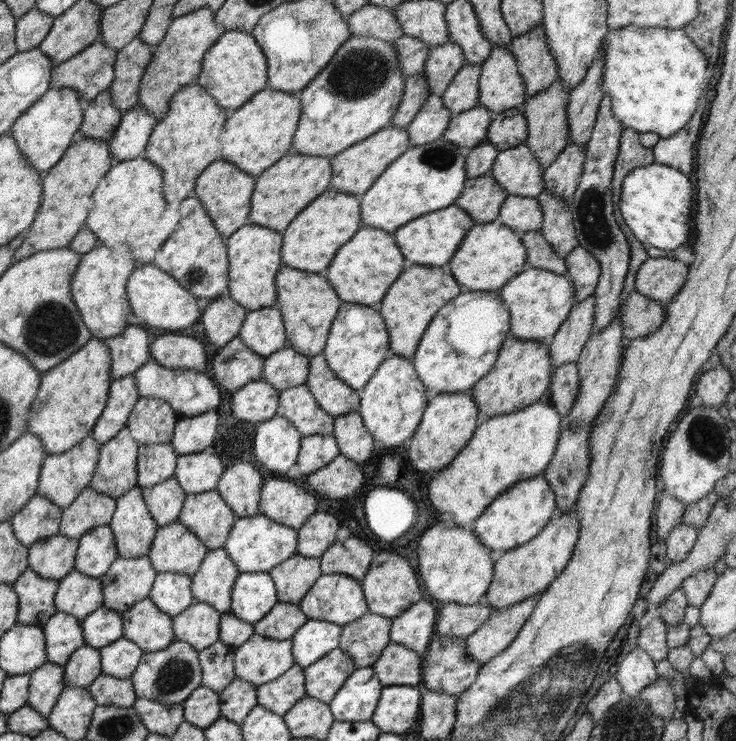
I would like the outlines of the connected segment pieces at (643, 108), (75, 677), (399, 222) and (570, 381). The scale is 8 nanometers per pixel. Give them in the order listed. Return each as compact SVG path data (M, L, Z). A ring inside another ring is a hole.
M630 24L609 30L600 49L603 54L602 89L612 99L612 112L624 129L631 128L640 133L652 131L659 137L668 138L686 126L696 112L700 98L708 93L711 78L706 73L709 60L683 29L640 28Z
M84 645L77 648L63 666L65 686L87 687L101 672L101 656L98 648Z
M443 138L425 145L410 145L360 197L362 225L393 234L417 216L454 205L467 179L465 160L469 152L470 148Z
M577 361L568 362L555 367L548 394L545 398L558 411L562 418L572 408L579 389L579 374Z

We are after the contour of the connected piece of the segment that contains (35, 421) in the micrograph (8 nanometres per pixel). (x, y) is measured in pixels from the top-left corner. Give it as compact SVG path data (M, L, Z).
M91 339L60 364L41 373L37 397L30 405L27 432L36 435L48 455L60 455L91 435L109 395L111 356L103 339Z

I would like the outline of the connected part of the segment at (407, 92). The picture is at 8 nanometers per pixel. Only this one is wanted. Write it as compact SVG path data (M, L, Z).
M423 73L406 77L400 106L395 110L395 116L392 117L389 125L406 129L422 104L430 96L432 96L432 93L427 87L427 80Z

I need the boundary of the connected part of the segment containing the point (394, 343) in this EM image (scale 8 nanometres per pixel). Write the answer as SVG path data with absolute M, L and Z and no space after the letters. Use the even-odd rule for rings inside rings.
M407 264L402 276L398 275L390 288L387 288L380 306L377 306L389 334L391 355L406 357L411 361L426 327L436 312L462 291L459 282L456 282L447 267Z

